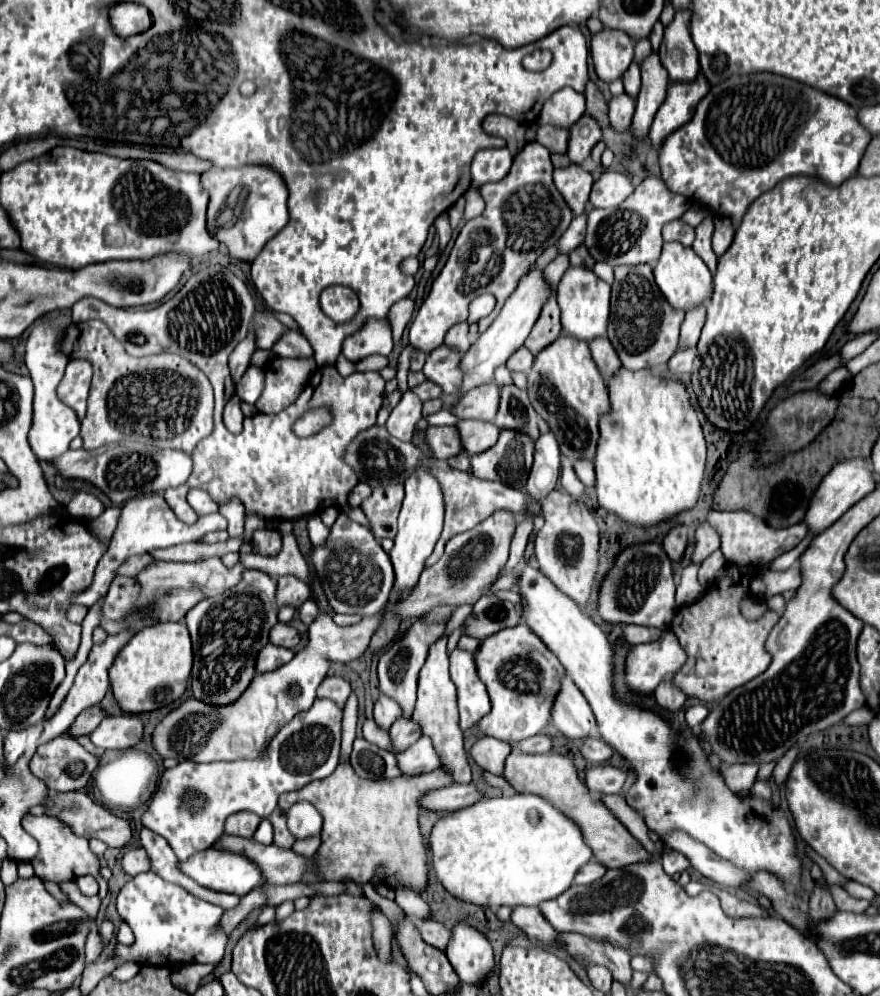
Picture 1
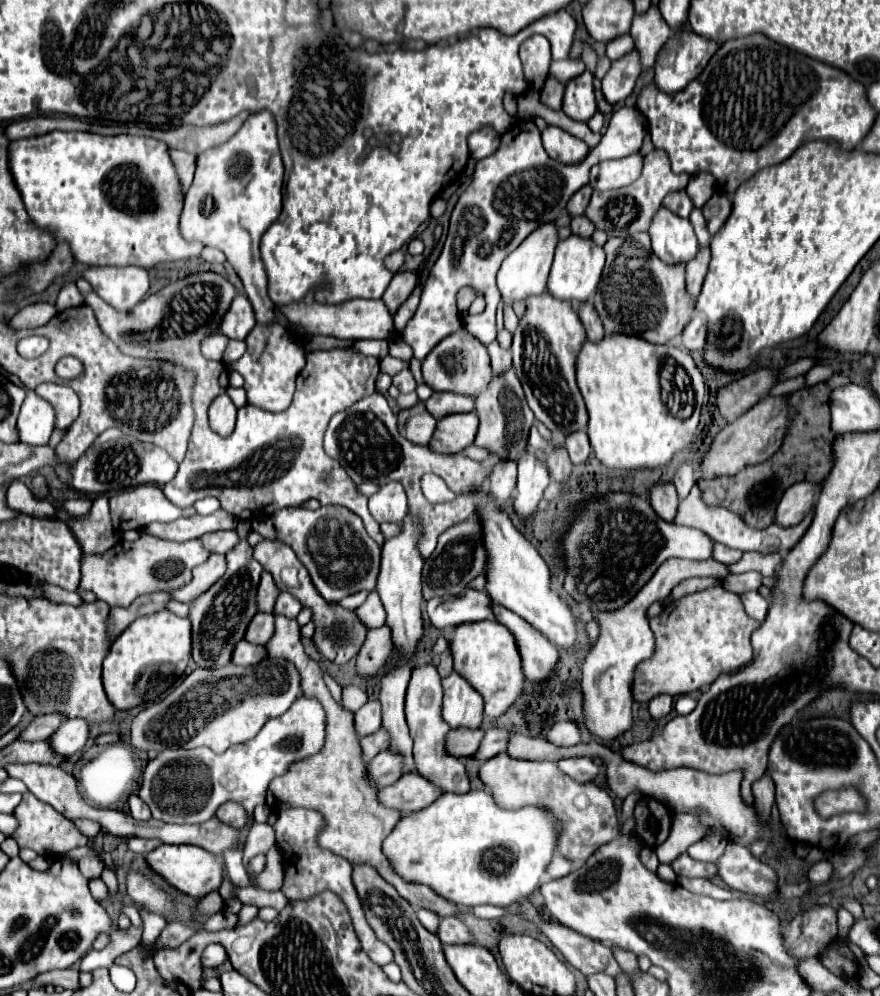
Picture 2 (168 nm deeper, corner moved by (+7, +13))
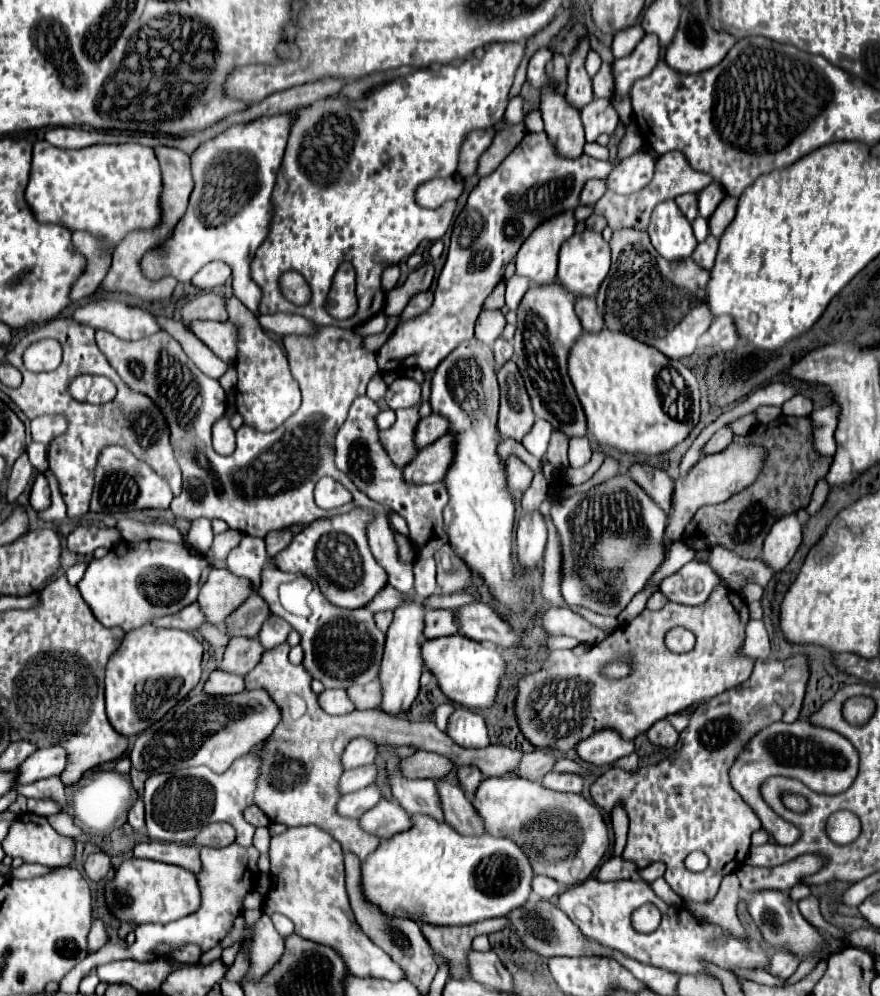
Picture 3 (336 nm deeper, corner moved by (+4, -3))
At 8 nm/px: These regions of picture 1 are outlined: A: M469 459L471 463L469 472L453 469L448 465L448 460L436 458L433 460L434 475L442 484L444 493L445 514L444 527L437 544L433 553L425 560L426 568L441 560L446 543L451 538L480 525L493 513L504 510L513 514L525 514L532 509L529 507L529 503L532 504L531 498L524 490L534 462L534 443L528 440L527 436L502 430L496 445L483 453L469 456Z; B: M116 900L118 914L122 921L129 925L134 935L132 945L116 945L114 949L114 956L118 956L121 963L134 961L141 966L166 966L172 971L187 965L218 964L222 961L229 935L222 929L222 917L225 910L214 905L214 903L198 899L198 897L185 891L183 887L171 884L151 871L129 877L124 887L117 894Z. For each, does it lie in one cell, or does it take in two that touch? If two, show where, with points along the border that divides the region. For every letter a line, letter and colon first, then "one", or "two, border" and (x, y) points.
A: two, border (469, 472), (479, 478), (496, 480), (523, 490)
B: one

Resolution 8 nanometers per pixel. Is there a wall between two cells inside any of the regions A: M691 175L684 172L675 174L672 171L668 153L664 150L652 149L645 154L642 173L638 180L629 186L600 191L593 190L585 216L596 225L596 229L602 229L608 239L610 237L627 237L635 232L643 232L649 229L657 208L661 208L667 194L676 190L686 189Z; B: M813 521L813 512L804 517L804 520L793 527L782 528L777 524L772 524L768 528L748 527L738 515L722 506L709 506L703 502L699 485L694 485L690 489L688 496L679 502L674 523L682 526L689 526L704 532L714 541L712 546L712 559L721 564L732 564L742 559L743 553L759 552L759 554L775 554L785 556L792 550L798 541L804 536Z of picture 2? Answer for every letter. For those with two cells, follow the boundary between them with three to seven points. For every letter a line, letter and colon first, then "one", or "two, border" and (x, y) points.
A: one
B: two, border (714, 543), (722, 543), (731, 548), (738, 549), (742, 553)

